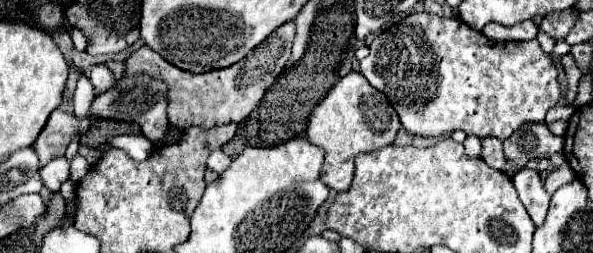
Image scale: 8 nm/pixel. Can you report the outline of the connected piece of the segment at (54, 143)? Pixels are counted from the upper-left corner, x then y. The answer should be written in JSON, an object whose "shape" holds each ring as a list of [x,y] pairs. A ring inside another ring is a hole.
{"shape":[[[55,110],[47,124],[43,126],[41,134],[33,142],[33,148],[39,156],[39,166],[45,166],[55,156],[63,156],[65,148],[75,132],[85,132],[89,126],[89,116],[85,120],[77,120],[73,114],[67,114],[63,110]]]}

